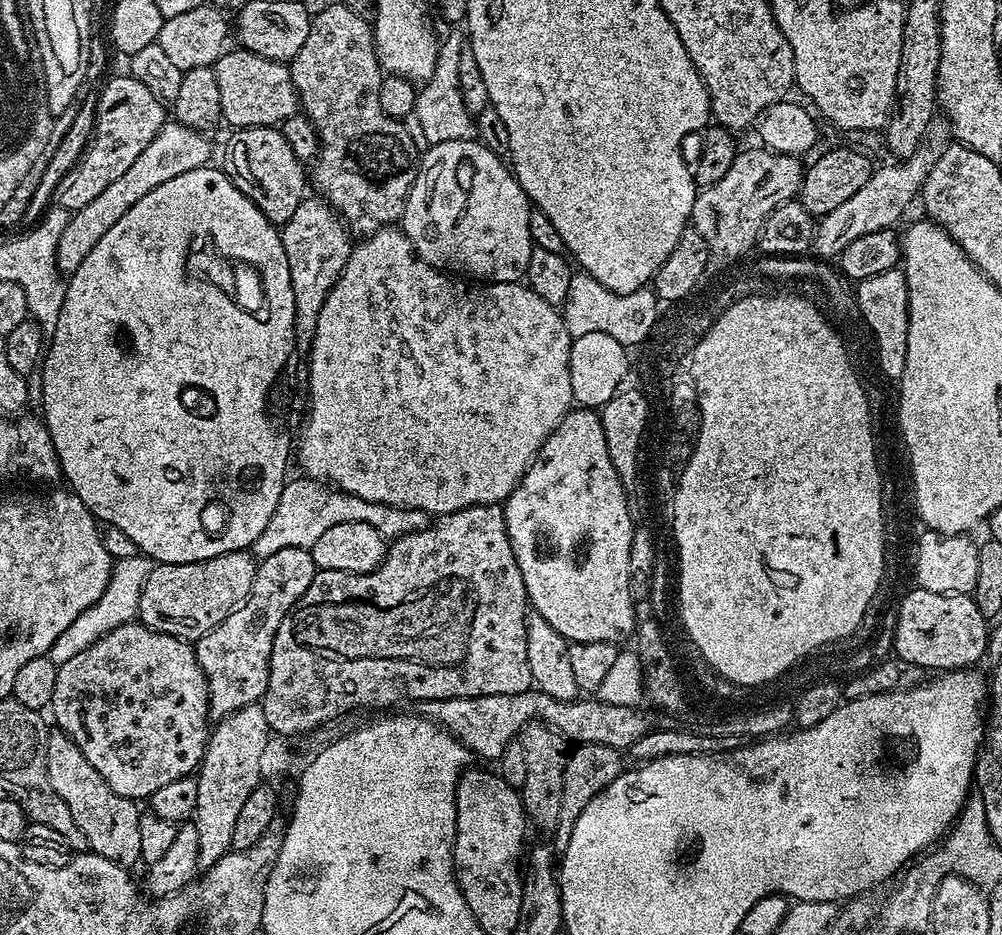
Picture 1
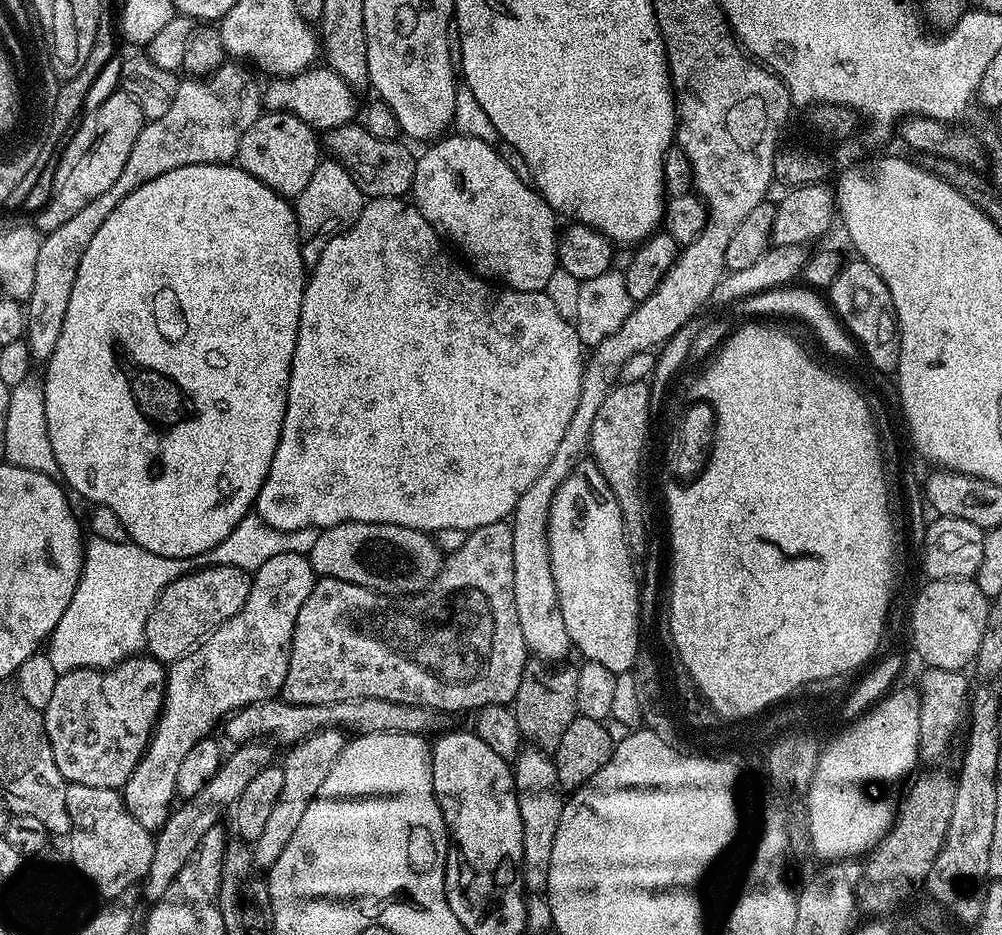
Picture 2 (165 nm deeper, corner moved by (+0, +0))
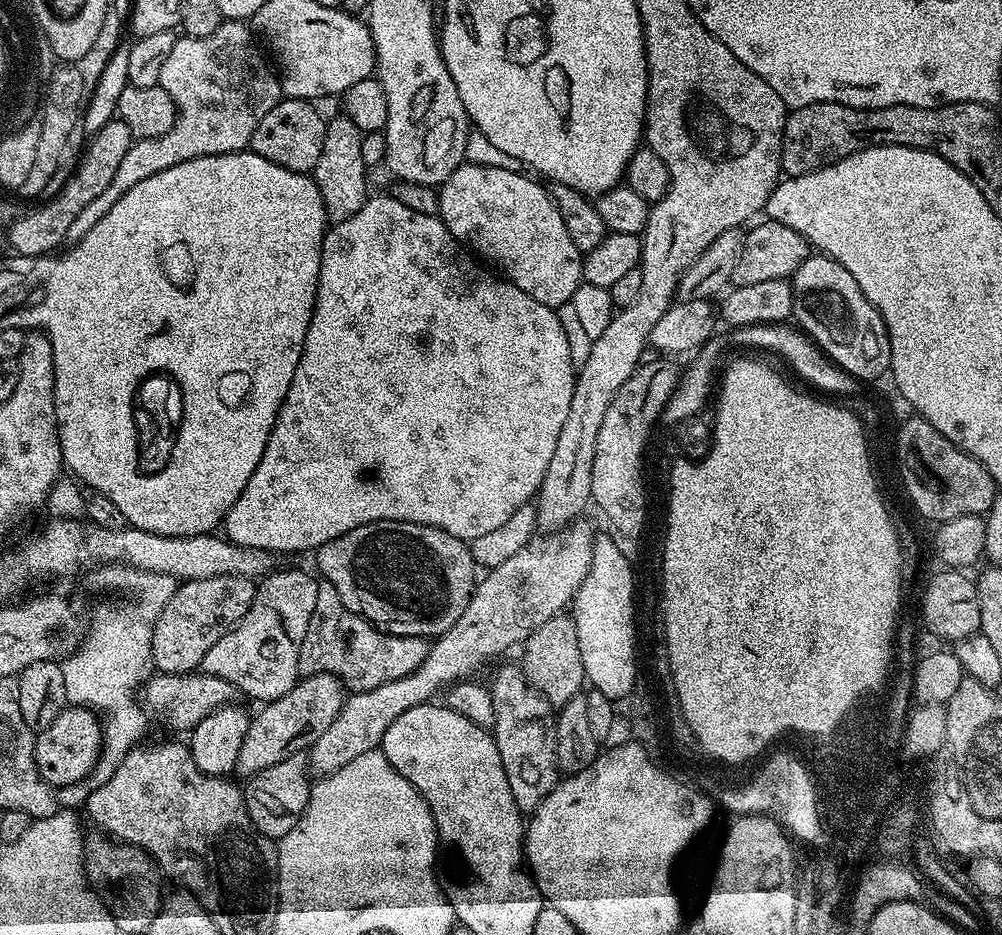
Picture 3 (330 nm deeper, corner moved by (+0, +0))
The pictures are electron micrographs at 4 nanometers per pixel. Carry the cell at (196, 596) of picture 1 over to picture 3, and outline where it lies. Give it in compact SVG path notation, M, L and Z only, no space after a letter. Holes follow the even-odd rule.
M215 576L214 578L198 578L185 580L177 587L175 594L166 602L158 622L154 626L152 639L152 662L157 673L165 672L181 676L184 672L195 672L200 668L202 658L206 658L206 650L218 642L226 633L234 628L250 610L254 602L257 581L246 576Z

